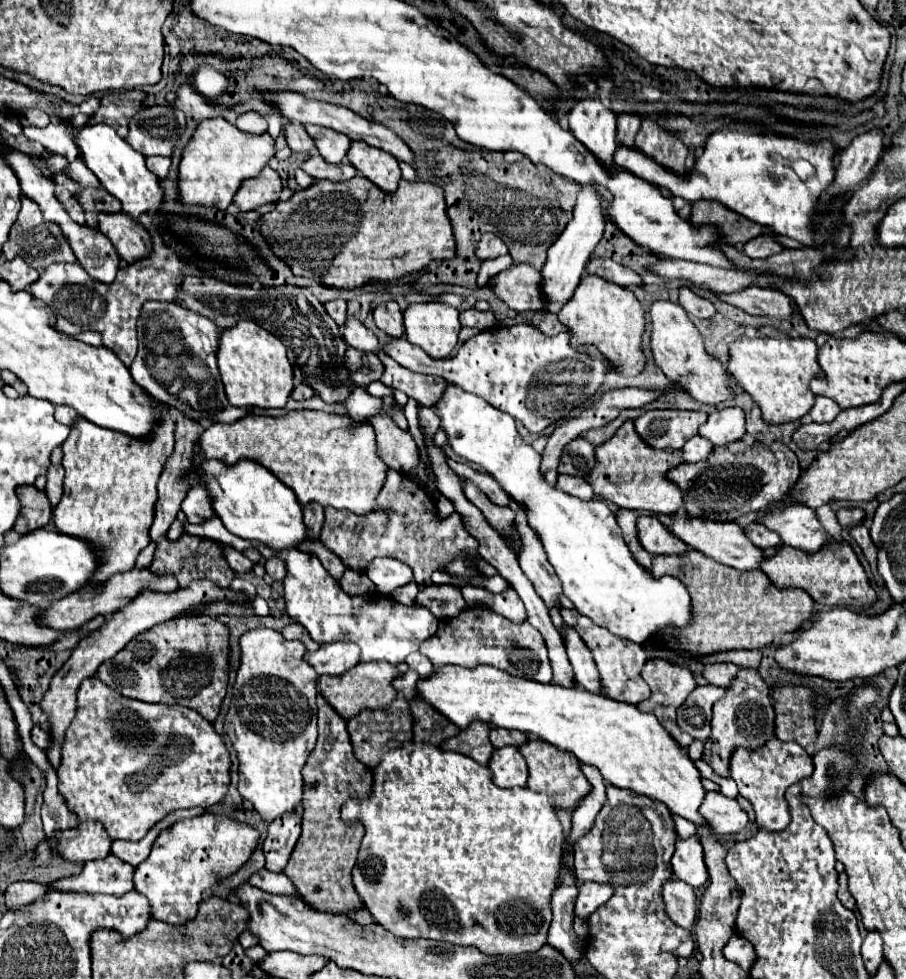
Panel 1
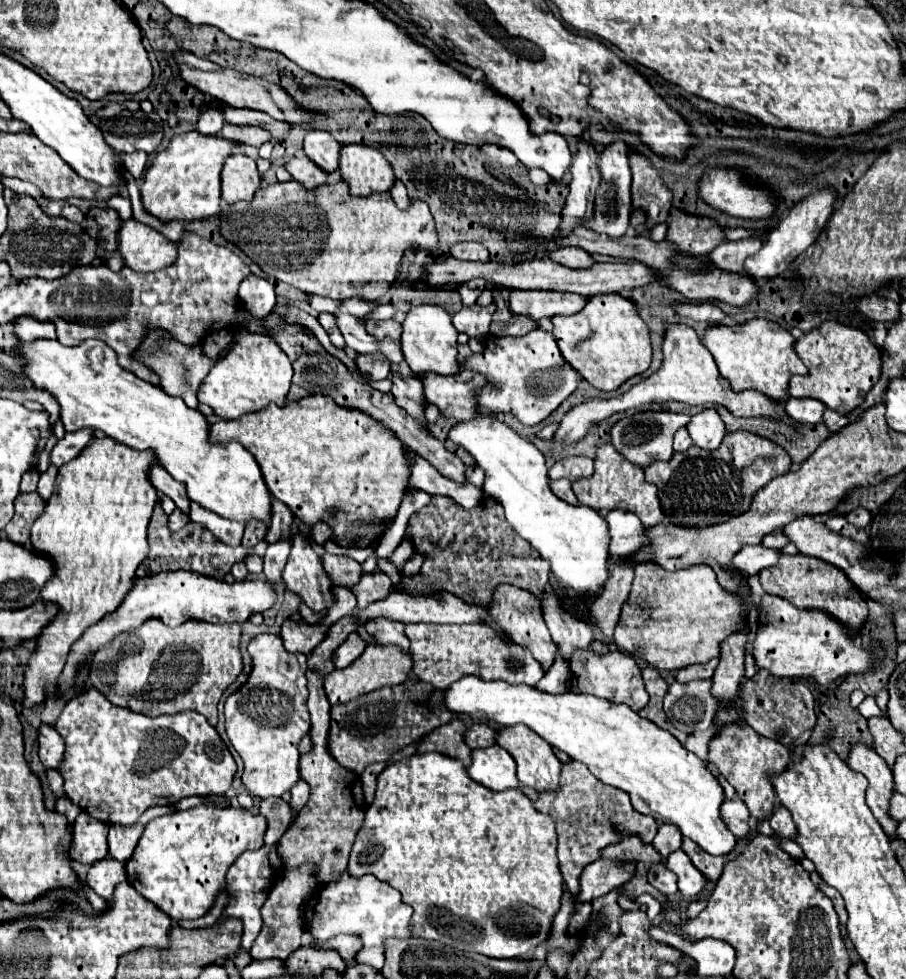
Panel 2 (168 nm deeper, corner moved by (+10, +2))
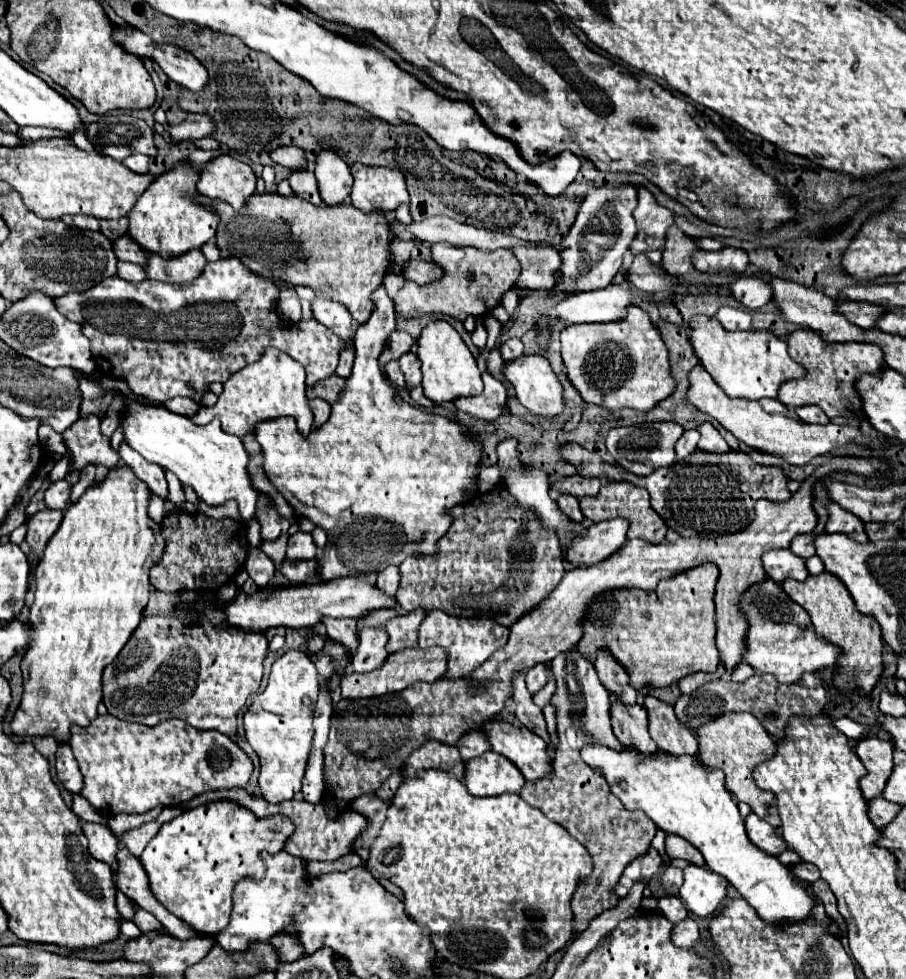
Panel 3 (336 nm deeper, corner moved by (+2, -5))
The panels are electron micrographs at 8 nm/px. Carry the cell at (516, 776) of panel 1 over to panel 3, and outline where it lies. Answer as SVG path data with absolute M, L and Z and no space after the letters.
M483 753L467 761L465 785L475 797L491 797L503 793L521 793L525 779L509 759L497 753Z

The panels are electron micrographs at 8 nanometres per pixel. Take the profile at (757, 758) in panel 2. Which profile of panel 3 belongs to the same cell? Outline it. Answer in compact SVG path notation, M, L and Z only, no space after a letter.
M725 713L723 717L705 723L697 729L699 739L699 755L701 761L709 767L719 767L725 773L725 785L727 789L743 803L751 807L751 811L757 817L765 817L769 805L775 801L773 793L763 791L753 781L753 769L771 759L777 749L777 741L765 731L765 727L759 723L759 719L751 713Z

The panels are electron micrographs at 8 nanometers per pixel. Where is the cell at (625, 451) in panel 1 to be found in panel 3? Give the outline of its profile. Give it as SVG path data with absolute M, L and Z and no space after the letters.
M607 481L605 485L601 485L597 497L581 497L579 501L581 501L583 515L591 521L605 521L605 519L613 519L613 517L629 519L629 523L631 523L629 533L627 533L629 539L645 539L645 541L651 541L651 543L665 541L667 525L657 515L657 511L651 507L649 493L643 487L631 485L629 481Z

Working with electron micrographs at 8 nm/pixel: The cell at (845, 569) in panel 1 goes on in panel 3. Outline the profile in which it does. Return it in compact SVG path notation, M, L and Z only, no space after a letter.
M827 571L819 575L809 575L805 581L783 581L781 587L795 603L807 609L815 631L843 649L843 655L837 661L835 685L845 693L851 693L853 689L861 689L861 693L865 695L871 693L883 671L881 661L883 641L881 641L881 627L877 625L877 621L869 615L857 613L855 601L851 599L845 585Z

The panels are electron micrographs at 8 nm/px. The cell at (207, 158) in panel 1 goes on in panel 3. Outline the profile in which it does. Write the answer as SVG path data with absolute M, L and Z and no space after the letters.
M187 159L175 163L163 175L159 175L145 193L137 199L135 207L129 211L129 229L127 233L149 251L157 251L163 257L175 257L189 249L201 247L207 243L217 229L219 217L207 205L197 201L197 181L201 169L191 165Z

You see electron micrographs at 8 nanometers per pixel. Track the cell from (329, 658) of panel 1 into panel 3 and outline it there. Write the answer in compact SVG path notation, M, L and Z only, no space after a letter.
M365 627L359 633L359 647L351 659L351 669L353 671L373 671L381 667L387 657L387 651L385 651L387 639L389 637L385 629Z

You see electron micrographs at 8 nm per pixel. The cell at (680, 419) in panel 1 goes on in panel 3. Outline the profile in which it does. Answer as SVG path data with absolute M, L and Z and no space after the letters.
M673 421L617 427L617 429L611 429L607 435L607 449L625 471L635 475L649 475L653 473L653 469L669 467L675 463L675 443L681 437L681 433L685 433L685 429Z

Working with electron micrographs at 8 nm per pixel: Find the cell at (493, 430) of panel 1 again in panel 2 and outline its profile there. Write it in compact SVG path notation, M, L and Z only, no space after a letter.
M479 410L477 418L455 424L449 440L463 446L485 470L483 490L501 502L513 530L551 564L557 586L565 586L573 594L583 594L591 588L597 596L603 590L605 578L609 578L609 532L603 516L589 506L561 502L549 488L547 458L497 416Z

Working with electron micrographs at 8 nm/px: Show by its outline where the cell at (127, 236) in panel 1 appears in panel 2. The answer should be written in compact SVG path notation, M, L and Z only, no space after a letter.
M137 220L123 222L119 230L119 252L135 272L163 270L177 260L177 244Z

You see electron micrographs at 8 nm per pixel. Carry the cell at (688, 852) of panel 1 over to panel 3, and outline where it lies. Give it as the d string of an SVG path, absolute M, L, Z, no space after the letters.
M687 865L683 873L685 873L685 883L681 885L679 891L681 901L687 905L687 909L693 915L699 917L711 915L727 897L725 877L709 869L701 869L697 865Z

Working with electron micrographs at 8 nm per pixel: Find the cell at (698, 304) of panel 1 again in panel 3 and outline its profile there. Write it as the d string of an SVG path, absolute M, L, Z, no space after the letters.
M721 307L715 317L727 331L747 331L747 329L751 329L751 315L747 311L741 311L741 309L735 309L735 307Z

